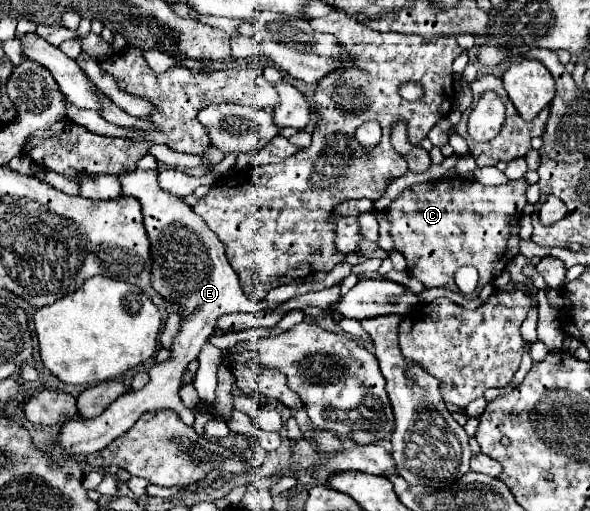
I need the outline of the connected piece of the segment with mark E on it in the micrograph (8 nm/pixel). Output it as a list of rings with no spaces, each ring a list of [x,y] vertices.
[[[129,171],[129,175],[119,175],[121,179],[121,187],[125,191],[125,195],[129,197],[135,197],[139,203],[141,203],[141,211],[143,211],[143,225],[145,225],[145,231],[149,235],[149,243],[151,243],[151,287],[163,297],[167,299],[169,303],[177,303],[183,311],[181,311],[181,327],[179,327],[179,333],[175,335],[173,339],[173,345],[171,345],[171,357],[165,361],[165,363],[155,363],[149,371],[151,375],[151,381],[141,389],[141,391],[129,391],[125,395],[121,395],[117,401],[113,401],[107,411],[99,417],[93,417],[93,419],[79,419],[79,421],[67,421],[61,431],[59,431],[59,447],[63,449],[65,455],[71,455],[71,457],[77,457],[77,455],[87,455],[87,453],[97,453],[101,449],[105,449],[113,439],[117,439],[119,435],[123,435],[125,431],[129,431],[137,419],[147,413],[147,411],[157,411],[157,409],[169,409],[169,411],[175,411],[183,423],[188,426],[193,426],[195,421],[195,415],[189,407],[185,407],[185,403],[181,401],[181,397],[177,395],[179,389],[181,389],[181,377],[187,369],[187,365],[191,361],[197,359],[201,347],[209,341],[209,337],[213,335],[215,331],[215,325],[217,325],[217,319],[225,313],[257,313],[261,307],[255,305],[249,297],[245,297],[245,293],[241,291],[241,285],[239,285],[239,277],[237,273],[233,271],[233,267],[229,265],[227,261],[227,255],[225,255],[225,247],[223,243],[217,239],[217,235],[213,235],[213,231],[205,225],[205,221],[193,213],[193,209],[189,205],[185,205],[179,197],[175,195],[169,195],[165,191],[159,189],[157,185],[157,171]]]

